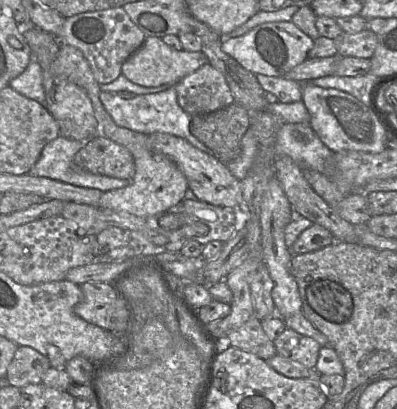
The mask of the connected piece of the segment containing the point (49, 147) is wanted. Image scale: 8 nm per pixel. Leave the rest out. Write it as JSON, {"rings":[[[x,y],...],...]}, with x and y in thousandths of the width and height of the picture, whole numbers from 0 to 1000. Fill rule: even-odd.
{"rings":[[[149,330],[108,362],[98,391],[71,425],[239,460],[257,469],[317,457],[330,447],[332,438],[232,425],[199,411],[186,396],[186,381],[212,347]]]}

